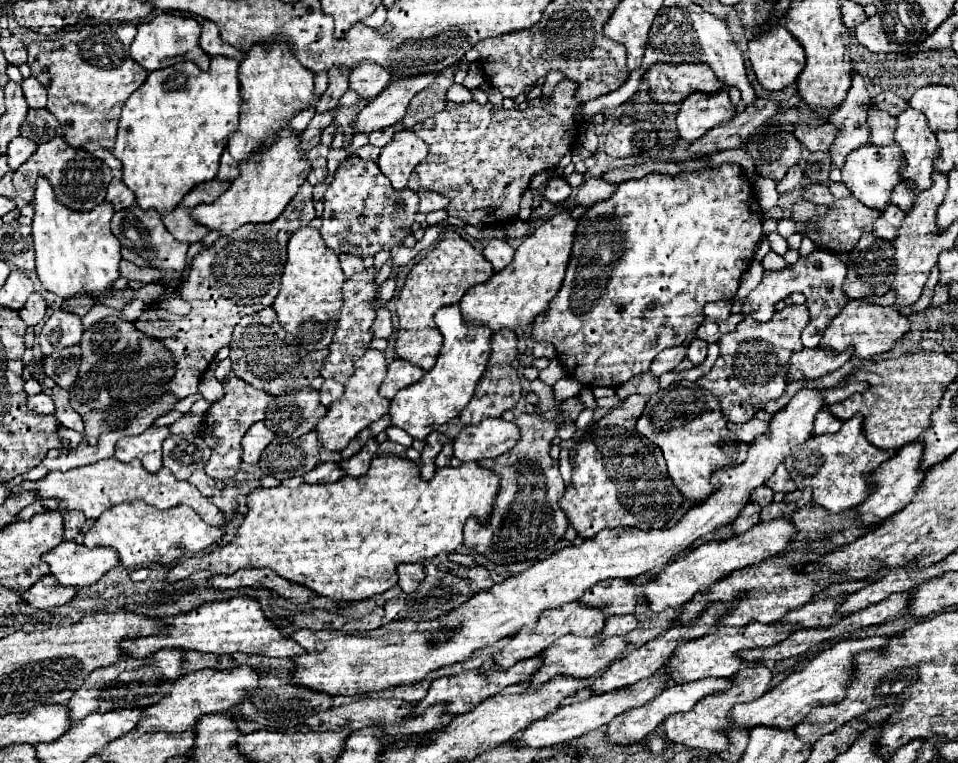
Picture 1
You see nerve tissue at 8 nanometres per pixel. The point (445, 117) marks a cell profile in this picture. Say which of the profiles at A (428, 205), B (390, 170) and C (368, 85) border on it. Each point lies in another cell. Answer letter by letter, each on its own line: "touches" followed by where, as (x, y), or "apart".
A: touches (437, 192)
B: touches (426, 154)
C: apart

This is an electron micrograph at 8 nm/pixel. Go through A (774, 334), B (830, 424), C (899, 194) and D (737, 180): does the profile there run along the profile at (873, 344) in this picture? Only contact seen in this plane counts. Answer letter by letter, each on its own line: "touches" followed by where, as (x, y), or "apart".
A: apart
B: apart
C: apart
D: apart

